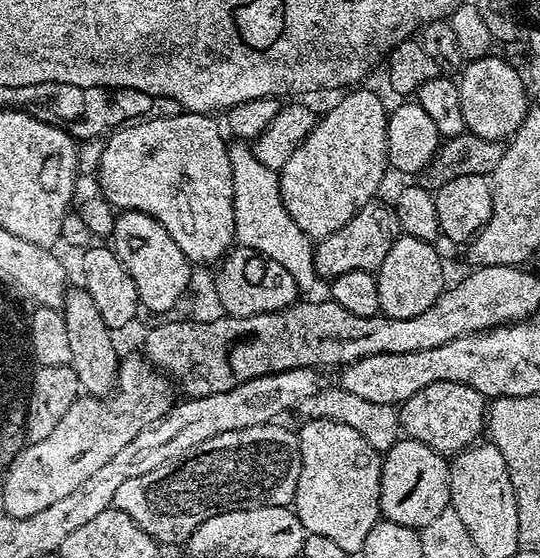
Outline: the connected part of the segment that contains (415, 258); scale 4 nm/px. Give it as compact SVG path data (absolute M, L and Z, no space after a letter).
M399 234L392 249L388 249L388 257L384 257L376 272L381 314L388 317L416 317L424 313L424 309L433 305L447 286L442 266L444 260L434 243Z

